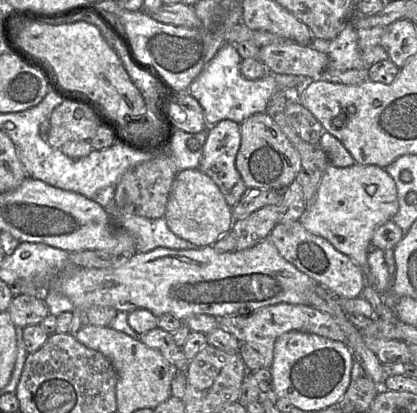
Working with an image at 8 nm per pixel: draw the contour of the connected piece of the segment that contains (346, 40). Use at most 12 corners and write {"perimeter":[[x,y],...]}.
{"perimeter":[[346,24],[334,40],[310,46],[328,55],[326,74],[369,70],[389,58],[380,45],[361,55],[357,29]]}

